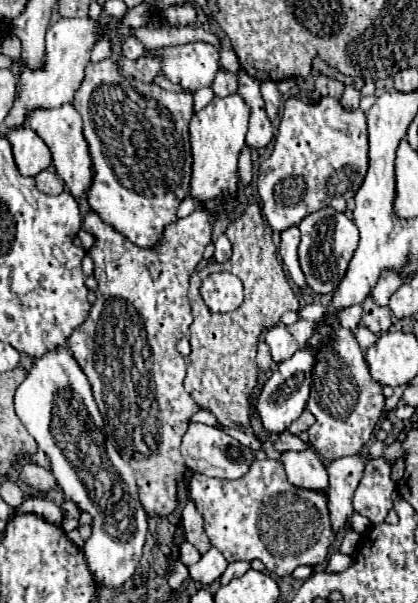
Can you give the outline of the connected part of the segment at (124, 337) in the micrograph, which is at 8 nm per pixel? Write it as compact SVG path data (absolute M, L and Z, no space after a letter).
M201 206L187 218L169 224L163 236L151 248L139 248L123 234L119 234L113 226L105 224L97 212L87 212L83 216L83 228L95 238L95 244L91 246L89 254L95 264L93 276L99 288L95 292L97 300L91 306L89 316L71 334L69 348L91 382L95 402L107 426L107 436L115 440L117 452L135 472L139 500L149 516L163 516L175 510L177 480L183 478L183 474L187 472L183 456L179 454L179 444L191 416L199 408L183 390L187 364L183 356L175 350L175 342L183 338L183 332L193 322L193 312L187 300L189 274L194 272L203 260L203 252L211 244L213 222L215 214Z

